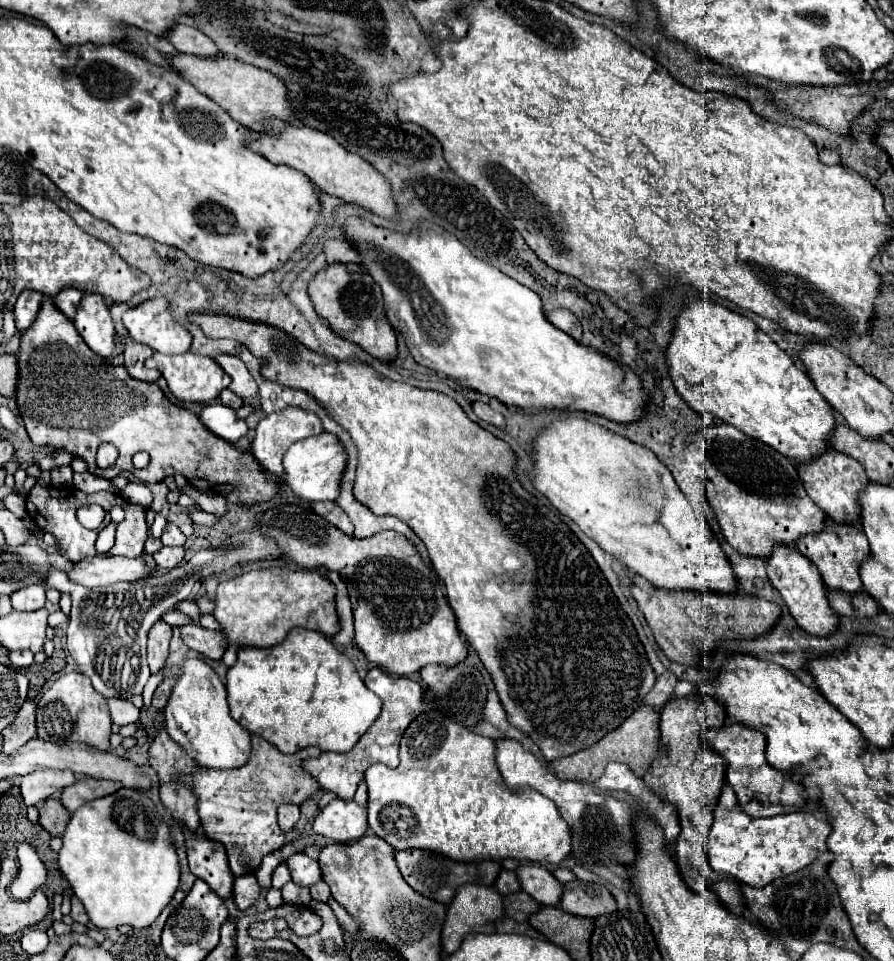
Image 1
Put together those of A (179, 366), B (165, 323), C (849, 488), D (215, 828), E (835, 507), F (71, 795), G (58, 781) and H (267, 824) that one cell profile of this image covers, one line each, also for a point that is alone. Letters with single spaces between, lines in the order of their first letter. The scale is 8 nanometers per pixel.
A
B
C E
D H
F
G

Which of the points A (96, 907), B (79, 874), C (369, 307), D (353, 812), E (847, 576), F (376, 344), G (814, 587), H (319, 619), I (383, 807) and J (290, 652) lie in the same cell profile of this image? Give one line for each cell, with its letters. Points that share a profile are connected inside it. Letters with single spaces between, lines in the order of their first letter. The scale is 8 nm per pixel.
A B
C F
D
E
G
H
I
J

